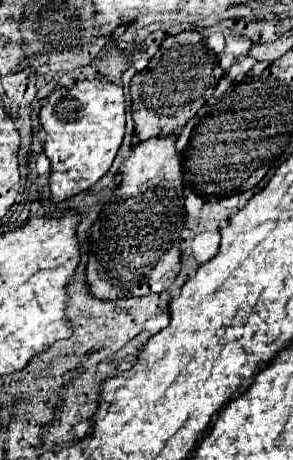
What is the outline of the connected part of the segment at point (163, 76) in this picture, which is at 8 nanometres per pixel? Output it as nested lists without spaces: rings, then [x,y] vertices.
[[[182,31],[162,41],[158,53],[150,59],[148,67],[136,73],[130,83],[132,119],[136,125],[138,141],[180,133],[182,127],[212,97],[216,83],[224,75],[218,57],[212,55],[214,53],[208,49],[206,39],[198,31]]]

